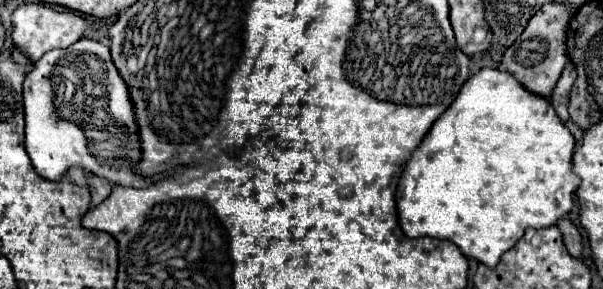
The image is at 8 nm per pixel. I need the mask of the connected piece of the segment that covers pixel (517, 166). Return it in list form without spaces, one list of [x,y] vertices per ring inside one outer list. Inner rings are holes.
[[[482,68],[478,74],[470,76],[464,82],[464,88],[458,92],[452,106],[434,122],[434,126],[426,134],[424,142],[420,144],[420,148],[408,160],[408,164],[400,176],[398,190],[396,190],[396,206],[398,206],[400,226],[408,238],[430,236],[430,238],[440,238],[440,240],[452,240],[462,250],[464,256],[474,258],[474,260],[486,264],[488,268],[494,268],[500,262],[502,254],[508,252],[524,236],[526,228],[556,226],[558,220],[562,220],[566,214],[572,212],[574,194],[580,184],[580,178],[572,172],[572,152],[574,152],[574,136],[566,128],[566,124],[560,120],[560,116],[556,114],[556,110],[548,98],[526,90],[510,72],[502,72],[496,68]]]

